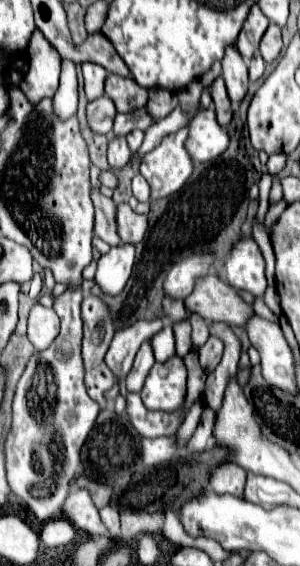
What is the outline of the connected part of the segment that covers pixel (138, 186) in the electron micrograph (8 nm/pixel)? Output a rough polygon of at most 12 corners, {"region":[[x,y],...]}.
{"region":[[144,177],[132,179],[132,191],[138,201],[150,201],[150,187]]}

